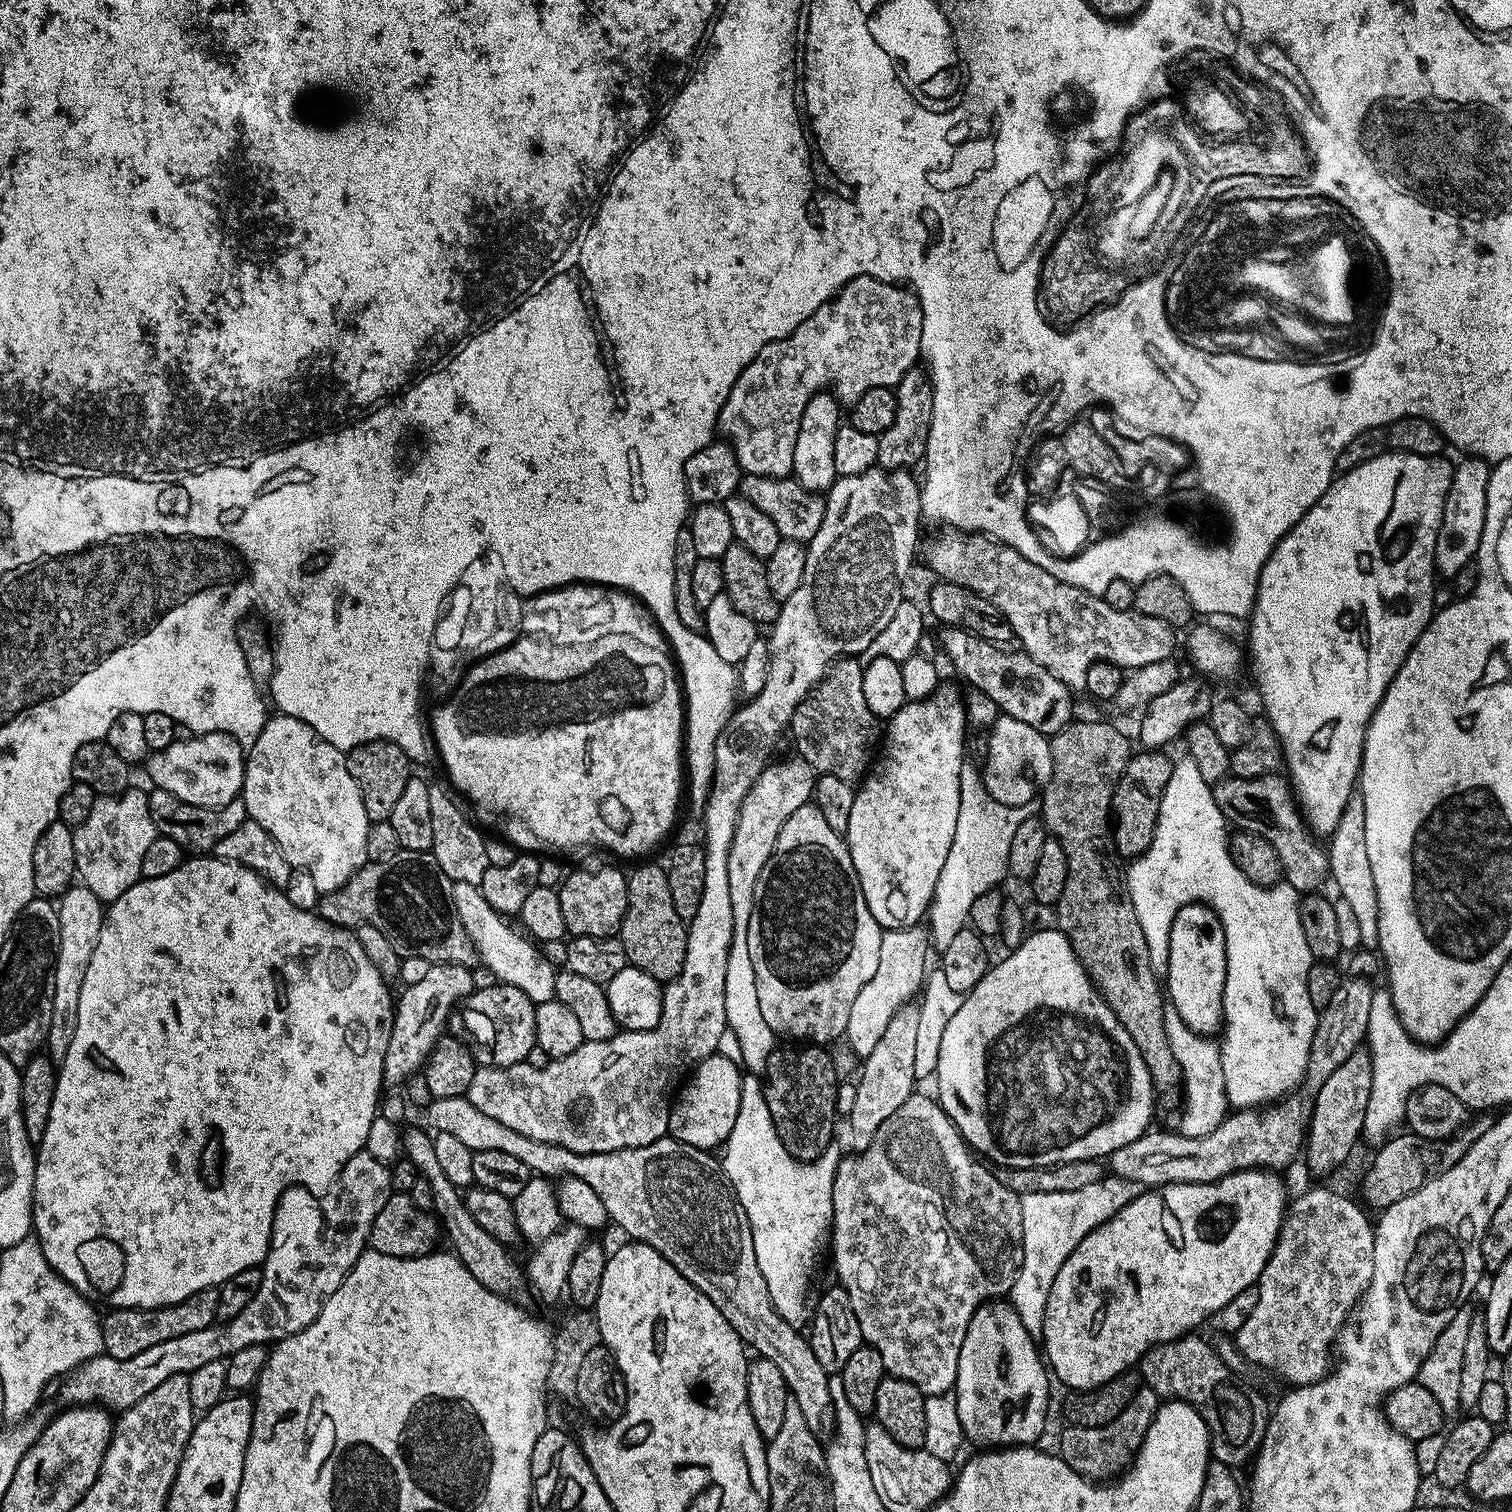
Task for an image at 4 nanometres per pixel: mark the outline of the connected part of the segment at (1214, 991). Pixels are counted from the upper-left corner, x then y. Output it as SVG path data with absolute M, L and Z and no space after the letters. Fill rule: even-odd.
M1185 904L1172 923L1168 939L1168 958L1166 961L1166 996L1170 1006L1178 1010L1178 1018L1186 1022L1190 1030L1200 1036L1215 1037L1224 1022L1224 987L1226 986L1226 938L1222 922L1216 917L1213 908L1207 904Z

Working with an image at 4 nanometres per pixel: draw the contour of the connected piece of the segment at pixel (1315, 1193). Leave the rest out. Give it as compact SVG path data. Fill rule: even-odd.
M1312 1188L1287 1205L1280 1237L1255 1285L1258 1306L1254 1306L1254 1314L1250 1314L1234 1334L1236 1349L1247 1363L1249 1360L1268 1372L1277 1372L1282 1379L1289 1380L1289 1385L1312 1384L1328 1375L1340 1329L1360 1303L1368 1288L1370 1274L1374 1274L1376 1229L1373 1221L1368 1221L1369 1213L1357 1204L1340 1192Z

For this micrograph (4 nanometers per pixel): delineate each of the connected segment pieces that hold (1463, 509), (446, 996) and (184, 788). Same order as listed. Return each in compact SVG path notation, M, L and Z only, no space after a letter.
M1469 455L1469 460L1457 463L1452 470L1450 490L1446 494L1446 506L1442 510L1442 526L1436 543L1436 571L1441 577L1455 578L1463 568L1475 561L1476 551L1482 538L1486 518L1486 486L1492 469L1489 461Z
M434 964L422 974L419 982L407 985L404 993L394 1004L390 1042L386 1046L384 1059L384 1084L396 1090L407 1084L428 1063L428 1055L445 1035L448 1015L474 990L473 973L462 965Z
M206 732L188 739L192 740L177 738L165 749L147 757L151 783L190 806L221 808L226 802L237 799L244 787L245 749L225 732Z

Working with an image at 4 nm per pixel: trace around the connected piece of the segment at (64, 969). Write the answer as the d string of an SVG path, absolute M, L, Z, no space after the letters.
M83 886L69 888L58 900L56 913L60 937L54 945L54 1010L50 1014L50 1030L46 1041L47 1055L56 1062L66 1058L66 1050L70 1050L70 1042L74 1038L78 998L82 994L82 982L86 979L94 946L98 946L98 934L102 930L105 911L105 905L100 899Z

